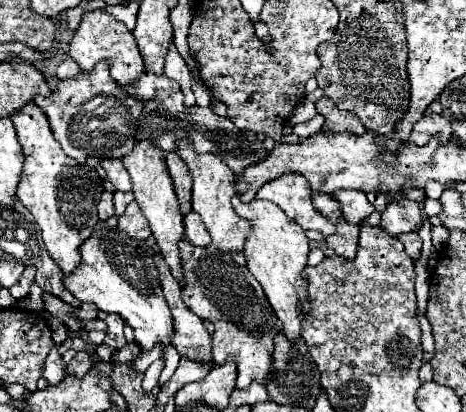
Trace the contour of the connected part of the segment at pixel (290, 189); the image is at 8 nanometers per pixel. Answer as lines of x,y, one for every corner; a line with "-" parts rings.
285,173
279,179
265,183
259,189
257,199
273,201
303,229
315,229
323,235
331,235
335,231
335,227
313,207
311,187
299,173

